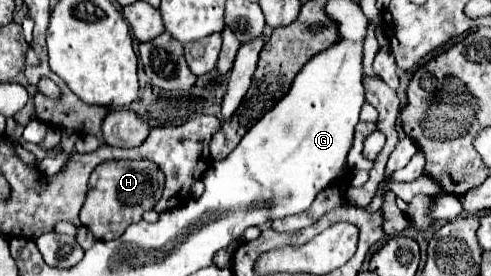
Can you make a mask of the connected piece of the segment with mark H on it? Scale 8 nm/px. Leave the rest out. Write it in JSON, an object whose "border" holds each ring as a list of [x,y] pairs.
{"border":[[[110,159],[106,163],[100,163],[90,175],[88,195],[80,211],[80,221],[100,241],[118,239],[126,231],[128,225],[142,221],[142,215],[154,209],[154,205],[158,203],[162,195],[162,189],[164,189],[164,175],[154,161],[150,159],[140,159],[140,161]]]}

